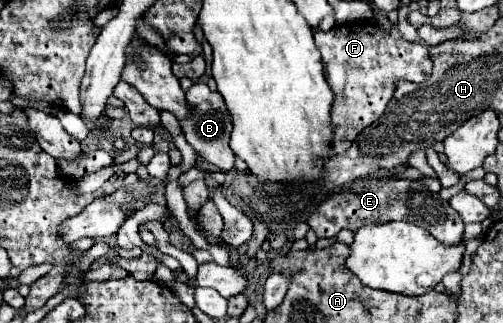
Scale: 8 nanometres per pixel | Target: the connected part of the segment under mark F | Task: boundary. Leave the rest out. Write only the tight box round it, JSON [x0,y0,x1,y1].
[314,21,432,153]

